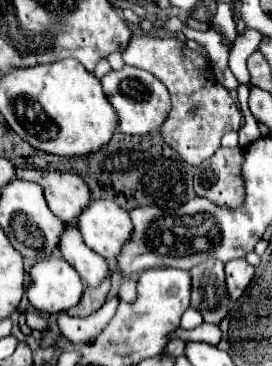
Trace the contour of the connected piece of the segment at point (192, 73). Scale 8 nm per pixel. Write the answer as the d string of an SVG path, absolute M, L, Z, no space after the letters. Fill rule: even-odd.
M135 35L123 51L123 61L125 65L153 73L167 87L171 95L171 111L161 125L161 137L191 167L209 159L219 149L221 137L227 131L239 129L241 111L229 91L215 81L209 61L201 59L195 51L189 51L185 41L173 37L155 39L149 35ZM193 107L197 107L197 113L193 113Z

